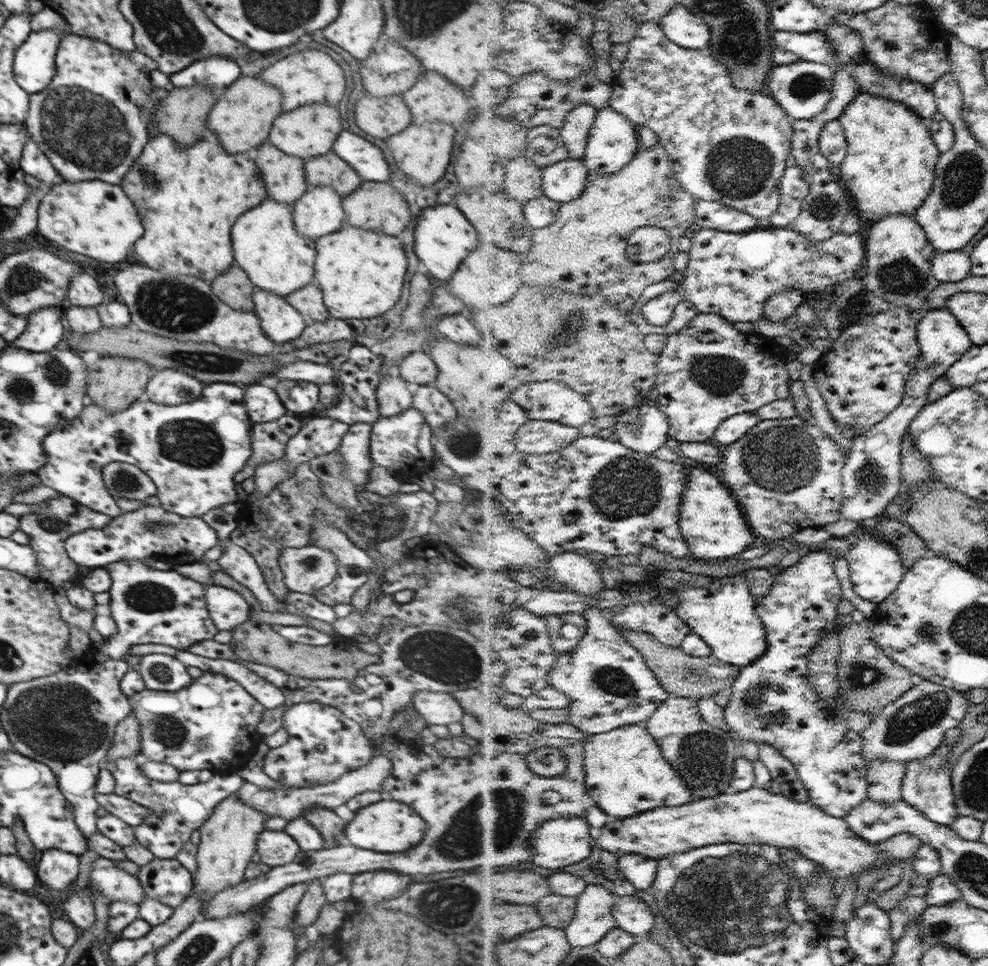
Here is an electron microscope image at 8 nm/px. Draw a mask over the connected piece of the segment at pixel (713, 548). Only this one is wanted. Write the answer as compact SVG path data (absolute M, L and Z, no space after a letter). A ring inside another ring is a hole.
M689 468L687 490L683 495L682 530L696 557L712 558L738 557L748 550L756 540L756 534L742 514L740 502L721 477L710 470Z

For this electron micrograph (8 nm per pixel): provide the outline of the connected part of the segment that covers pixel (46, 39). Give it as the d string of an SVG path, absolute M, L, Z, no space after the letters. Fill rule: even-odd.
M70 26L32 31L20 45L13 60L13 74L22 90L34 94L48 87L55 76L58 44L66 34L71 34Z

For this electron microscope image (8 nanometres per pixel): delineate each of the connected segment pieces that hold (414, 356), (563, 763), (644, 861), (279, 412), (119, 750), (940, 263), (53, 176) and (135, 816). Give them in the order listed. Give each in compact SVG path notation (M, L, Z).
M424 350L411 352L398 365L399 376L408 382L430 385L438 376L438 367Z
M546 745L528 755L528 762L536 774L546 777L562 776L568 772L570 759L560 747Z
M624 853L620 856L622 872L636 887L651 889L657 881L660 861L642 853Z
M260 384L245 389L244 405L252 424L274 421L289 414L278 394L274 394L274 390Z
M130 713L116 727L112 744L106 754L105 760L130 757L140 751L140 723L134 713Z
M936 250L933 258L933 274L945 284L958 282L971 274L969 253L963 250Z
M26 132L26 143L24 143L24 150L22 156L19 159L19 168L26 174L34 176L39 180L38 187L43 189L50 189L54 184L59 182L60 178L58 172L50 163L50 159L44 155L38 143L30 137L30 133Z
M96 794L98 805L108 813L122 819L130 826L143 829L144 820L150 816L150 809L117 794Z

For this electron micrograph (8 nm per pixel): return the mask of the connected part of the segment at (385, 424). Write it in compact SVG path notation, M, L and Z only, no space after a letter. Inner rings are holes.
M411 406L408 410L394 414L389 418L380 417L371 426L371 436L369 442L369 458L375 466L380 466L392 471L402 470L406 466L421 469L424 462L428 462L435 457L433 452L433 431L420 410Z

